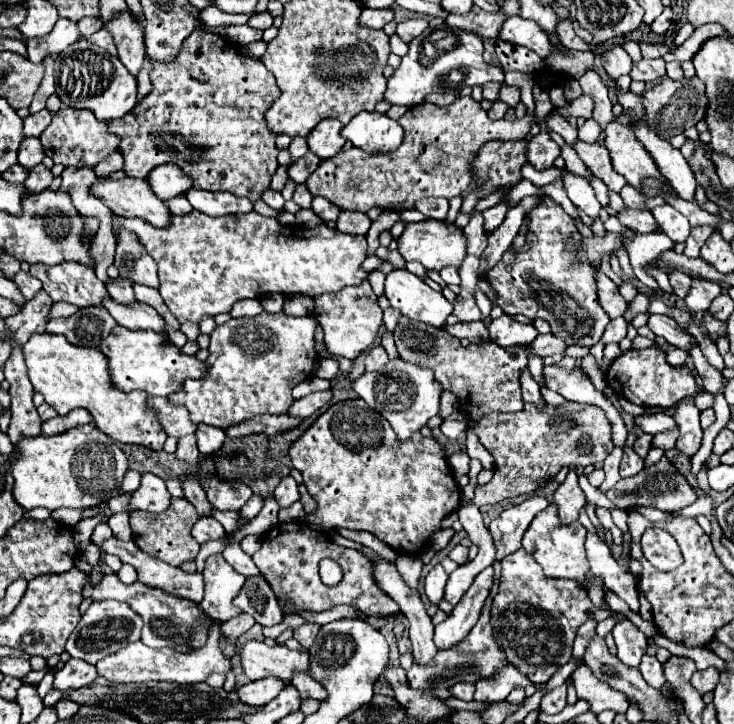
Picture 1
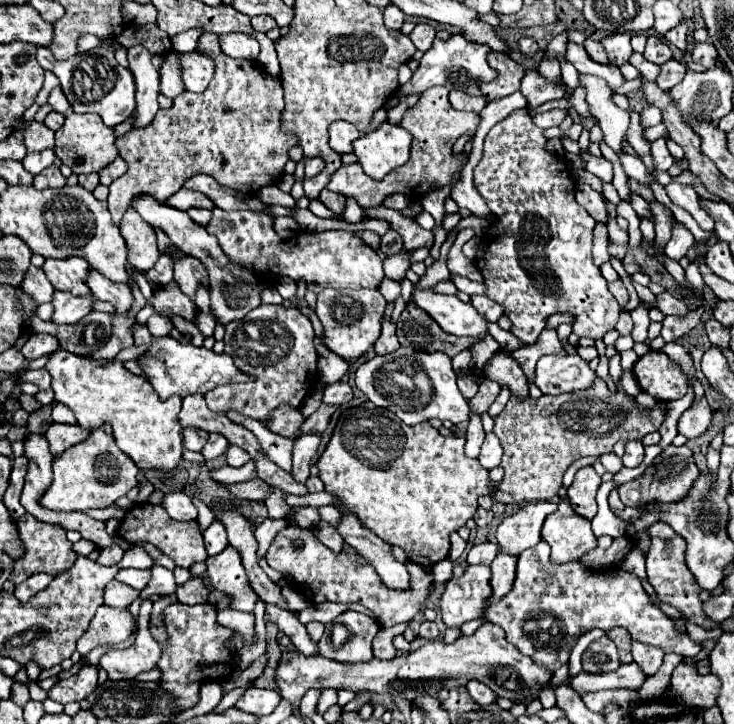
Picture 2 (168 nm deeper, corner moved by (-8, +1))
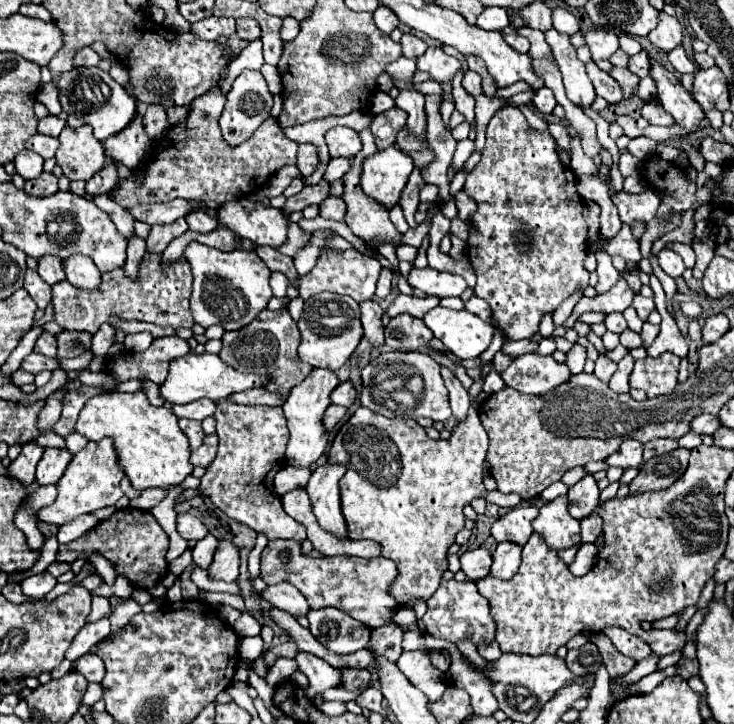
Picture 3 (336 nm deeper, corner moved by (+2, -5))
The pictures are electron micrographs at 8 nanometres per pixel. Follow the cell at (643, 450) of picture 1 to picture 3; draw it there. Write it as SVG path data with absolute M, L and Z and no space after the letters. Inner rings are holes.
M652 440L648 444L644 444L644 460L650 460L652 456L658 456L658 454L664 454L664 452L670 452L670 450L676 450L678 448L678 442L676 440Z

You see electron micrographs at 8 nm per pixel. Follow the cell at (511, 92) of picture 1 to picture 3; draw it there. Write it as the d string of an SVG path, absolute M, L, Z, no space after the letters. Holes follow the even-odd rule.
M550 88L536 90L536 96L534 96L532 102L534 102L536 110L542 112L542 114L552 114L552 110L556 108L556 98L554 98L554 94L552 94Z

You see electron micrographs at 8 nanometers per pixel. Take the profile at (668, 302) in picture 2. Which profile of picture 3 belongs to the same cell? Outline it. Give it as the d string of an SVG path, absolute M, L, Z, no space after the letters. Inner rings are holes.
M638 294L638 296L634 296L632 306L634 306L636 314L640 316L640 320L642 320L642 322L646 322L648 314L654 310L654 300L652 300L652 298L644 298L644 296L640 296L640 294Z

